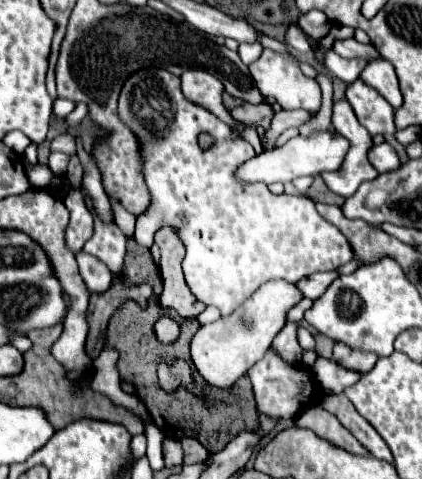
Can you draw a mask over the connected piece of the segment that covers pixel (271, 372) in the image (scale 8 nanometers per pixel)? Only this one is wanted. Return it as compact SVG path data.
M267 351L265 357L261 361L257 361L249 371L247 377L253 383L253 393L255 393L255 401L257 401L257 409L261 413L267 413L271 417L279 417L279 419L295 419L297 413L301 411L301 407L305 409L311 403L311 395L313 399L319 397L319 389L313 385L311 381L311 373L309 371L301 371L285 361L281 361L277 357L275 351Z

